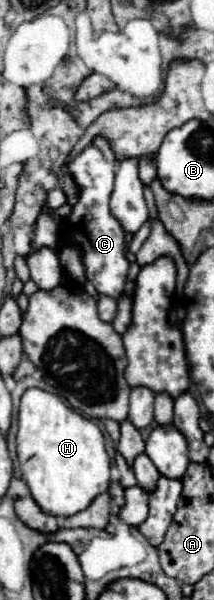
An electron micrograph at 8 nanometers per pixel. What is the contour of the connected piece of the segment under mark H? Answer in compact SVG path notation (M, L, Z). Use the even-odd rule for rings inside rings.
M29 388L19 406L17 431L17 456L21 466L21 476L27 482L31 496L41 506L41 510L55 516L71 516L85 510L95 496L107 492L109 488L109 456L105 452L105 440L97 424L77 414L73 408L65 406L57 394L45 392L41 388Z

